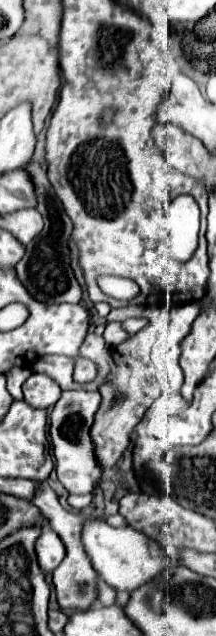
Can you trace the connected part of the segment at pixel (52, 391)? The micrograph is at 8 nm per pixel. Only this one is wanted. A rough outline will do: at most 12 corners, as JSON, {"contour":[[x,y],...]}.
{"contour":[[33,372],[23,396],[35,408],[51,408],[61,388],[47,374]]}

